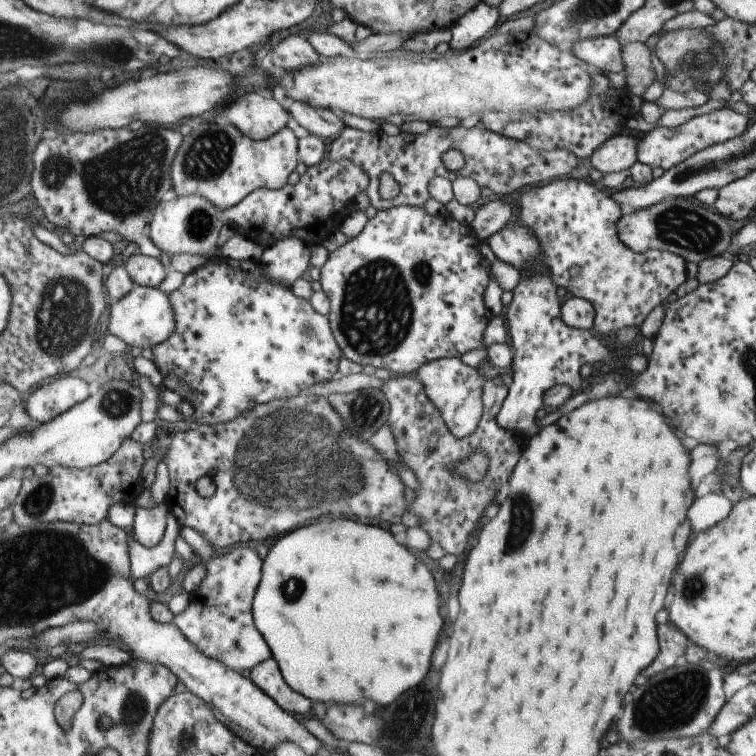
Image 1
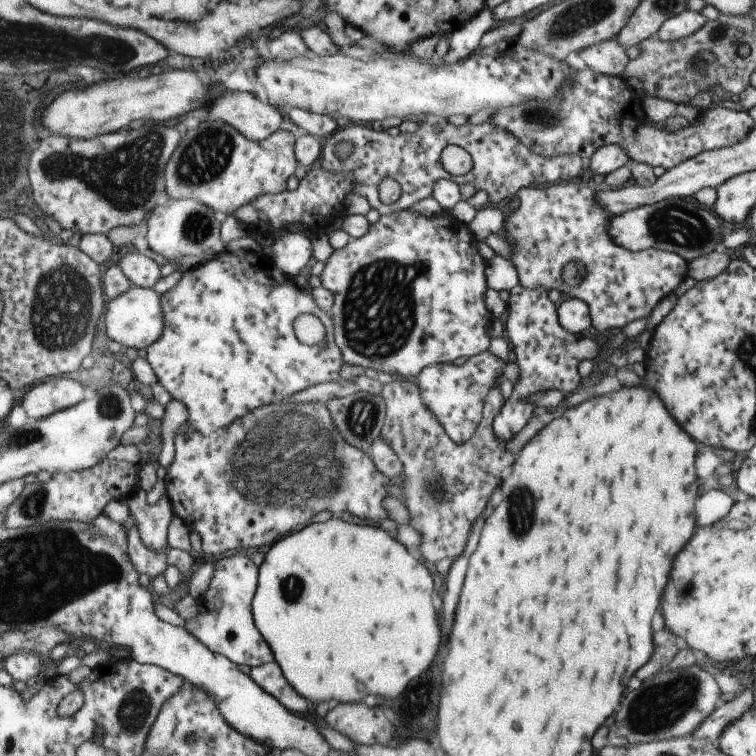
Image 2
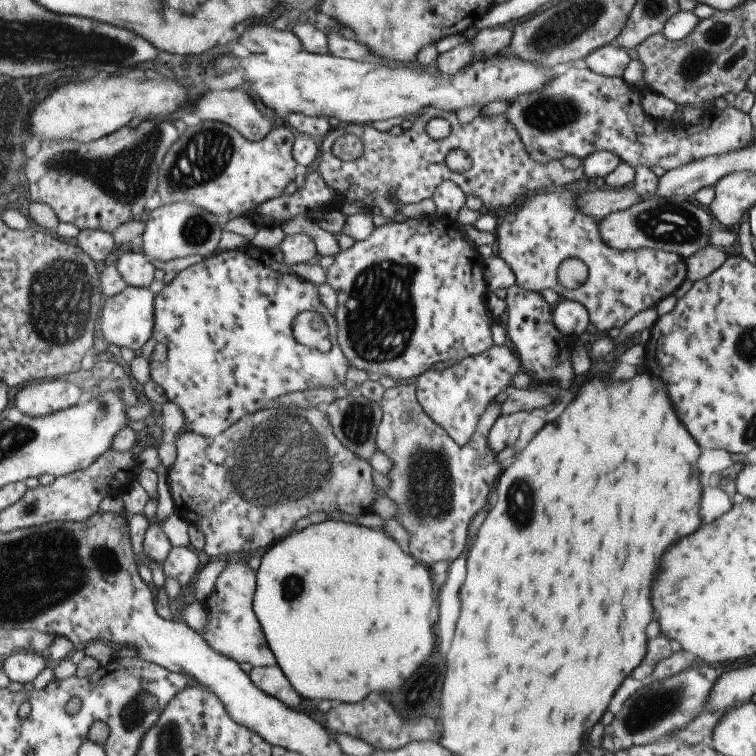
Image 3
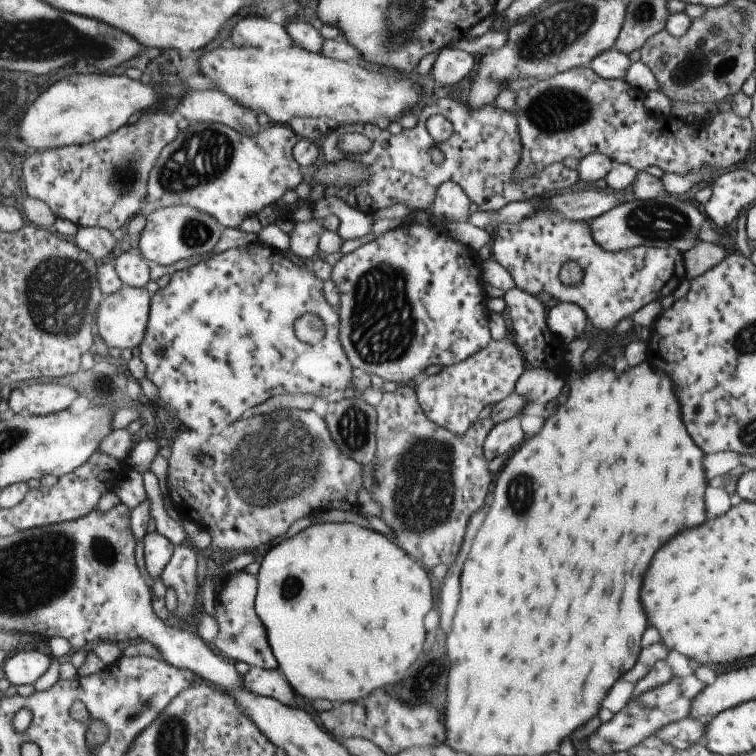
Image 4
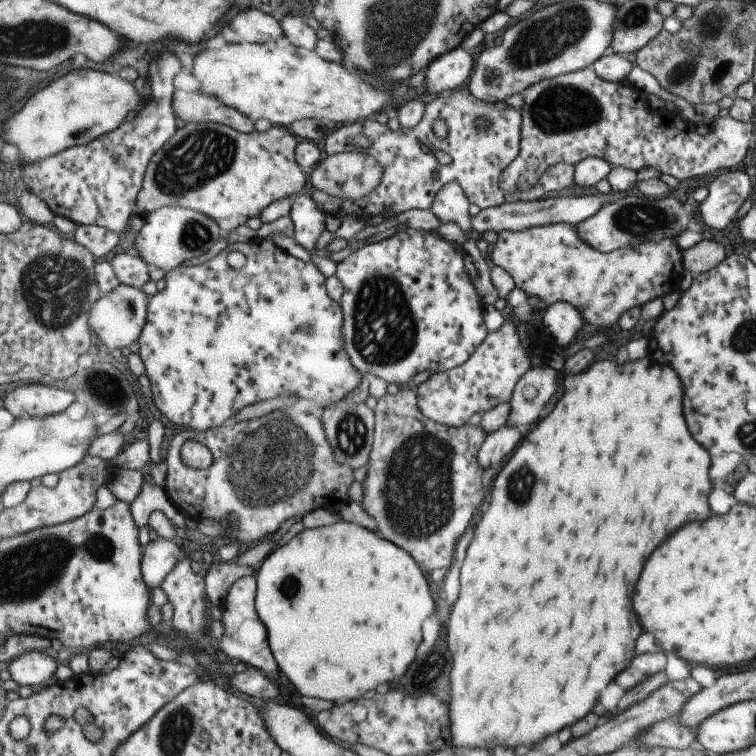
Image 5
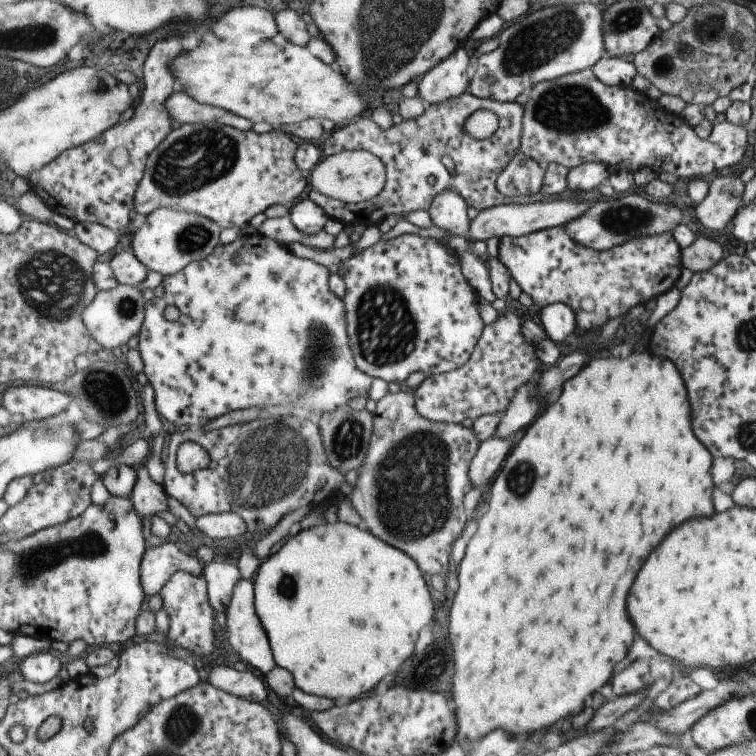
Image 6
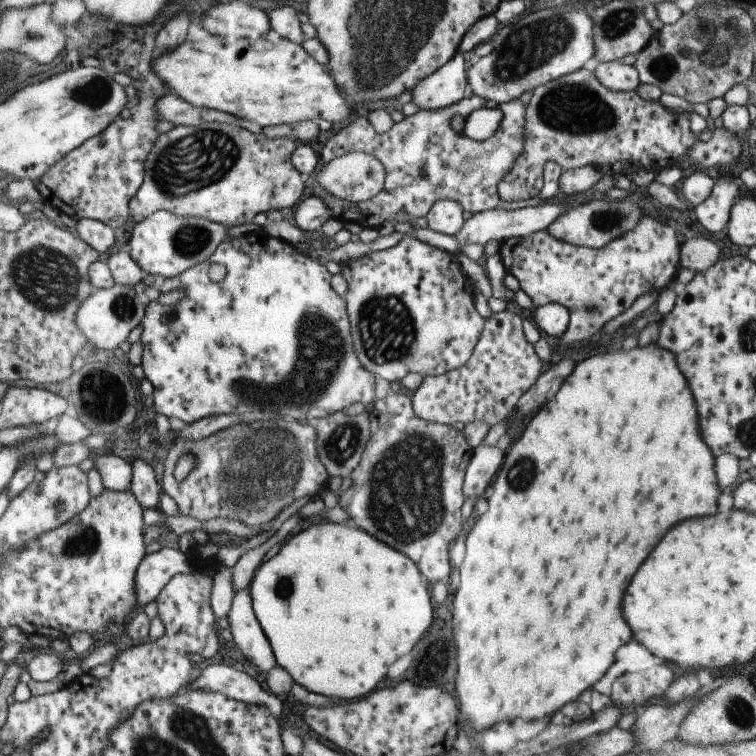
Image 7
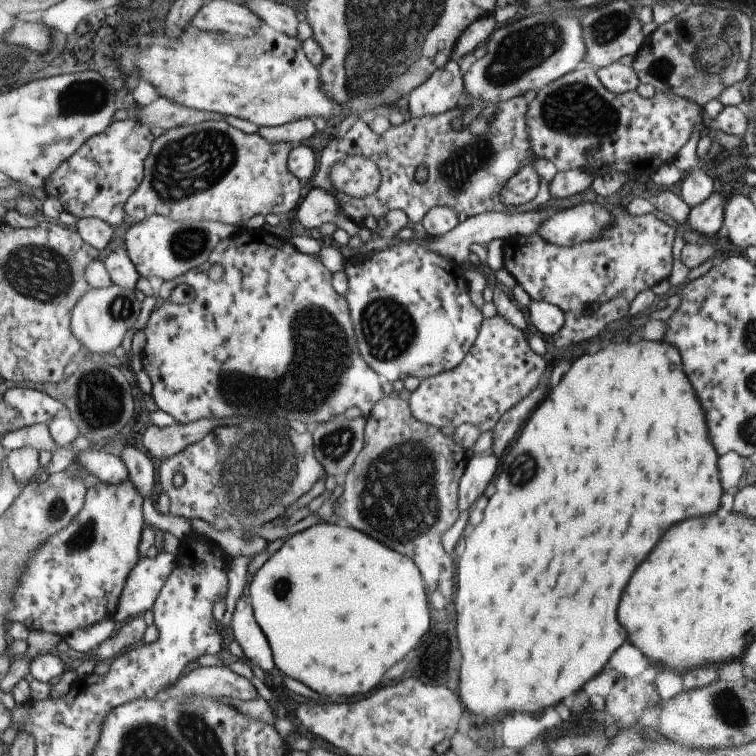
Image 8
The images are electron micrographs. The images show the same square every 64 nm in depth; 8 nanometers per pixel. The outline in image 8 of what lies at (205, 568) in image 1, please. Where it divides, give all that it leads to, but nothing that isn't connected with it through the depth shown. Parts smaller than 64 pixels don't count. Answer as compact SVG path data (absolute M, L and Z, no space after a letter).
M243 594L235 601L229 633L241 648L244 658L268 675L274 667L272 654L263 632L252 615L249 597Z

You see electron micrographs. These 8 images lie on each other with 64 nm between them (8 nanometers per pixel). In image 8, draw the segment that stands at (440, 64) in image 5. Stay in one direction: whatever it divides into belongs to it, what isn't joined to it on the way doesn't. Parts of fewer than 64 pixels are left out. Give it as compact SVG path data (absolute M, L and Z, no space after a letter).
M449 59L406 96L410 118L438 115L452 109L463 92L462 84L457 63Z

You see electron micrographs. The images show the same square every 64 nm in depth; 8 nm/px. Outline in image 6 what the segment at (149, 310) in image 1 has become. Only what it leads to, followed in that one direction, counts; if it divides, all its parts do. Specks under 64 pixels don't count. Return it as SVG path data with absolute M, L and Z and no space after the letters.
M116 284L115 288L97 291L91 302L82 308L80 319L87 329L88 335L107 351L125 344L129 337L137 335L144 317L145 300L135 287Z

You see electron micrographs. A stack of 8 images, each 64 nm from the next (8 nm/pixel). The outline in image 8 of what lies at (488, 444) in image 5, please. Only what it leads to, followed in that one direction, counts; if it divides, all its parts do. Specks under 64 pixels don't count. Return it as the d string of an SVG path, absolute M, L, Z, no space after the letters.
M488 454L475 455L466 461L457 487L456 509L458 514L472 507L473 502L483 494L483 490L497 471L497 458Z

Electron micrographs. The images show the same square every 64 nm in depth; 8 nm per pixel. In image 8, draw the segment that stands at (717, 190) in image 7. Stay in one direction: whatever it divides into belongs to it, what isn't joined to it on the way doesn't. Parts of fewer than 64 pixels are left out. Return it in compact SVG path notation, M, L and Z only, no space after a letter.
M710 194L703 202L691 207L686 216L689 228L703 237L712 236L721 228L722 208L726 196Z

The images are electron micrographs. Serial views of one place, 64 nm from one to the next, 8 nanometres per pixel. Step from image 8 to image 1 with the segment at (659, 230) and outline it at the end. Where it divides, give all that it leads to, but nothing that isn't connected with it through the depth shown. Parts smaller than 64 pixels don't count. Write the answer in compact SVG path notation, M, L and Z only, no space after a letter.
M553 180L519 192L517 222L531 228L543 248L543 261L553 284L562 286L568 296L587 300L593 306L592 329L597 334L628 326L640 326L658 304L665 301L686 281L686 263L673 253L647 251L635 253L619 238L615 224L626 213L611 196L603 194L585 180Z

